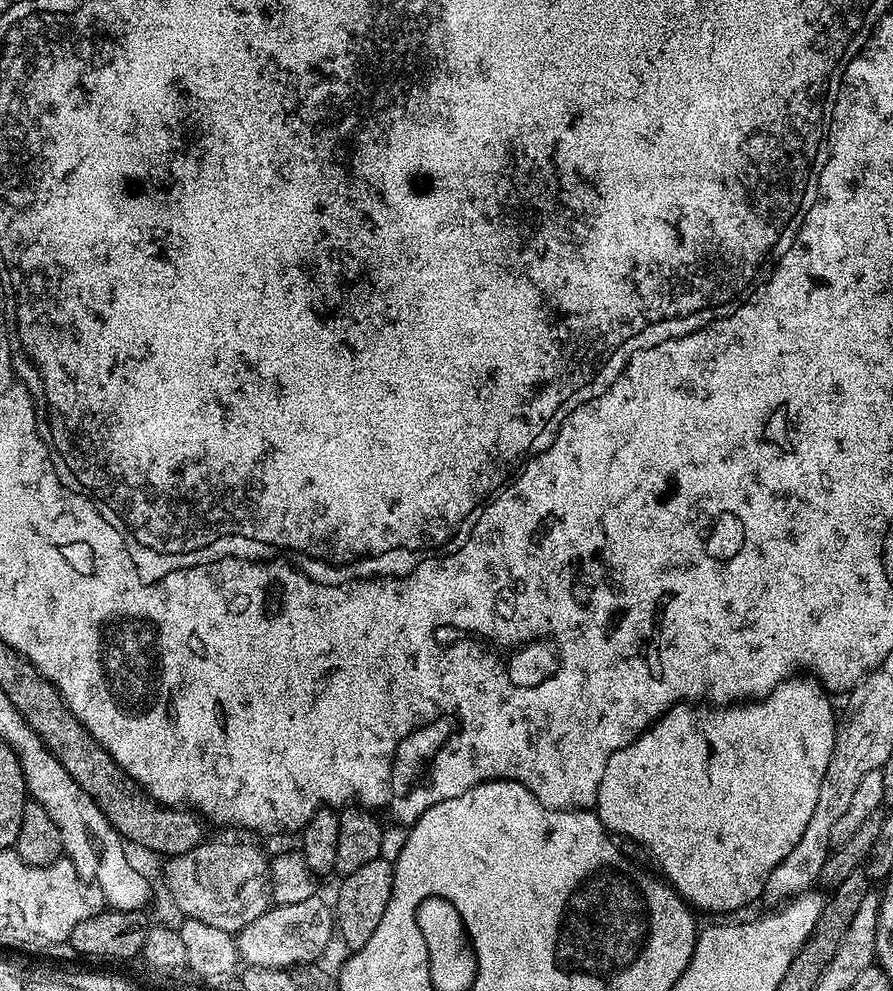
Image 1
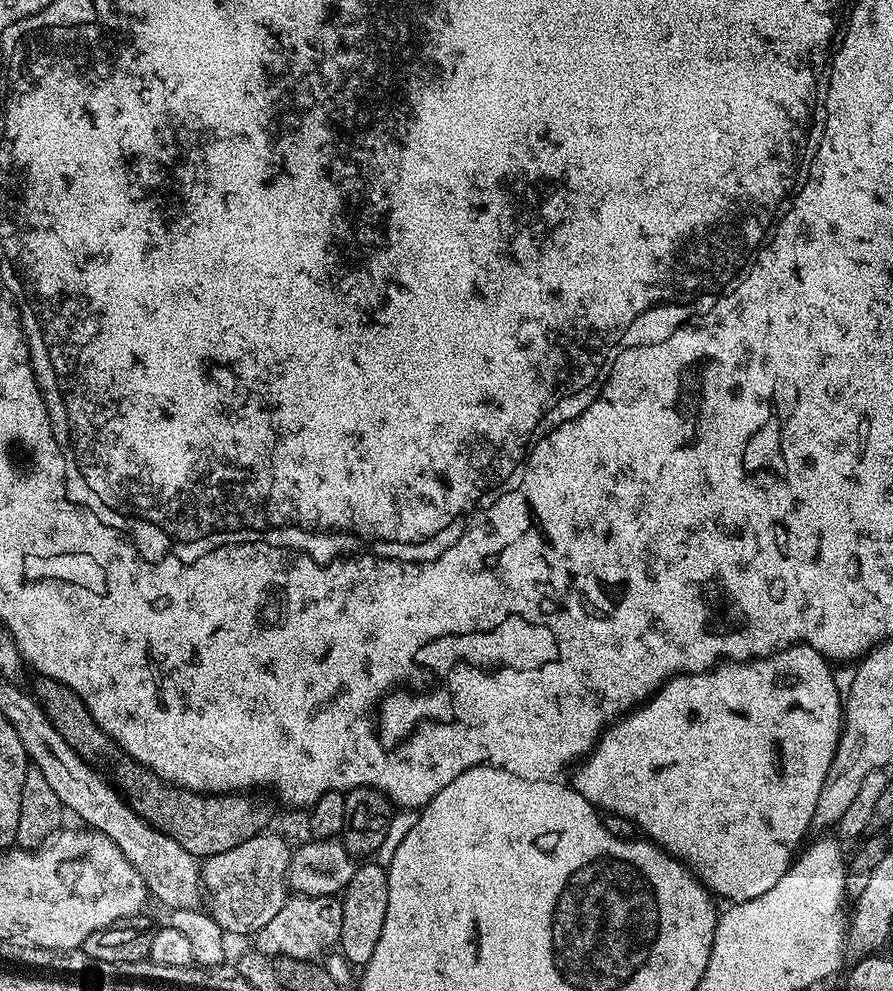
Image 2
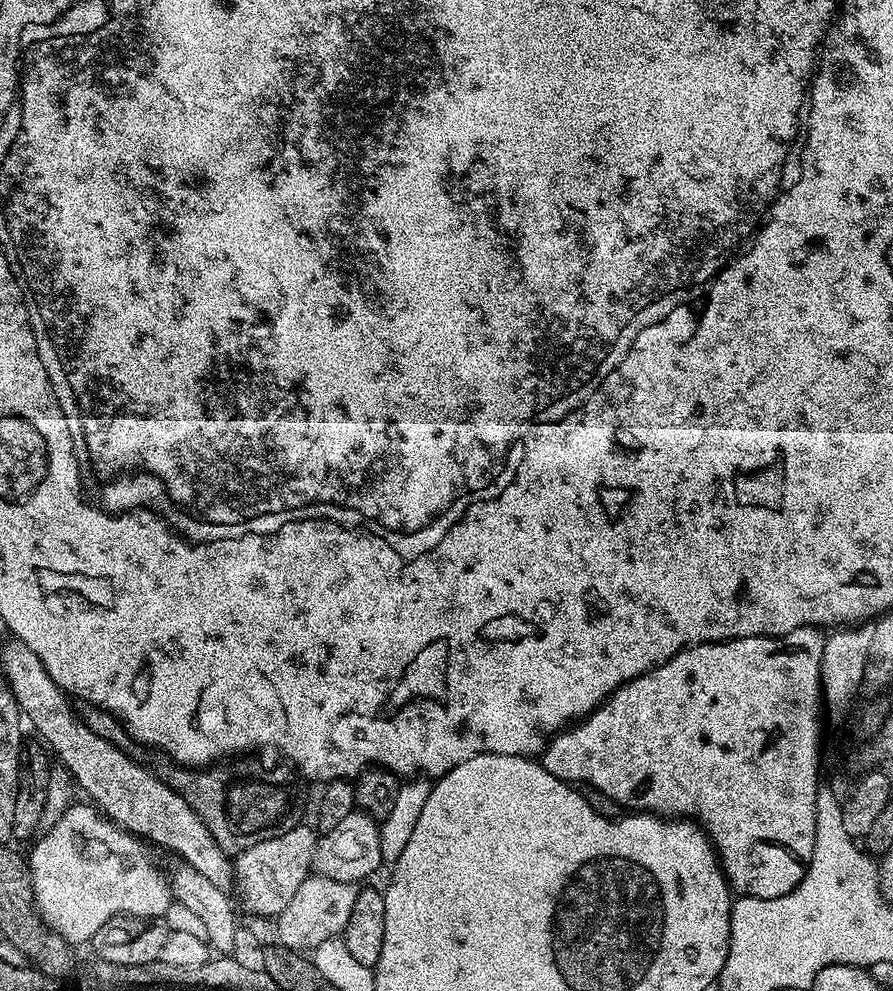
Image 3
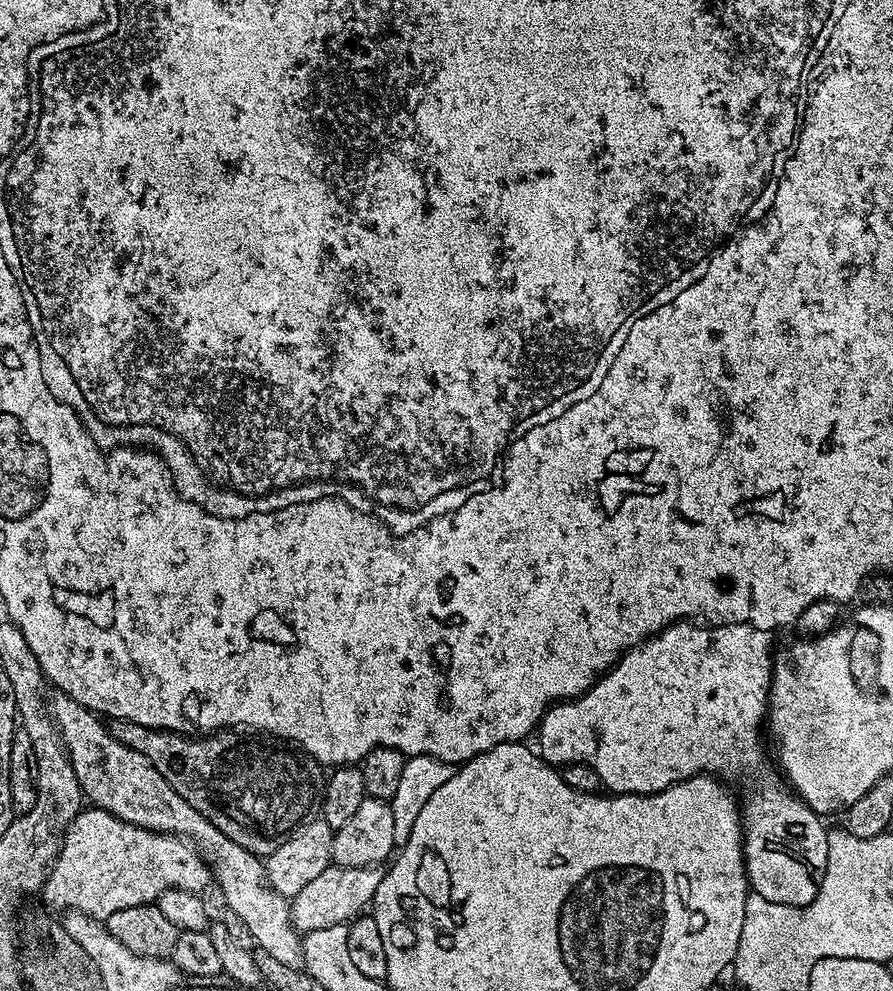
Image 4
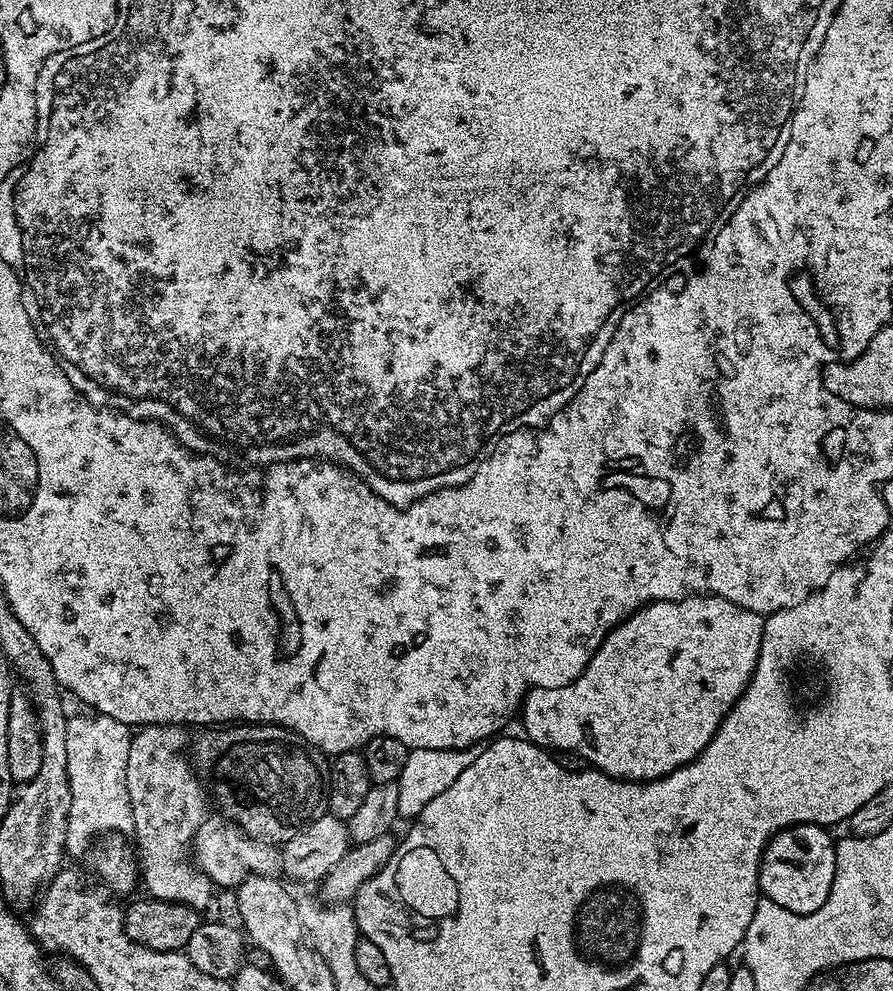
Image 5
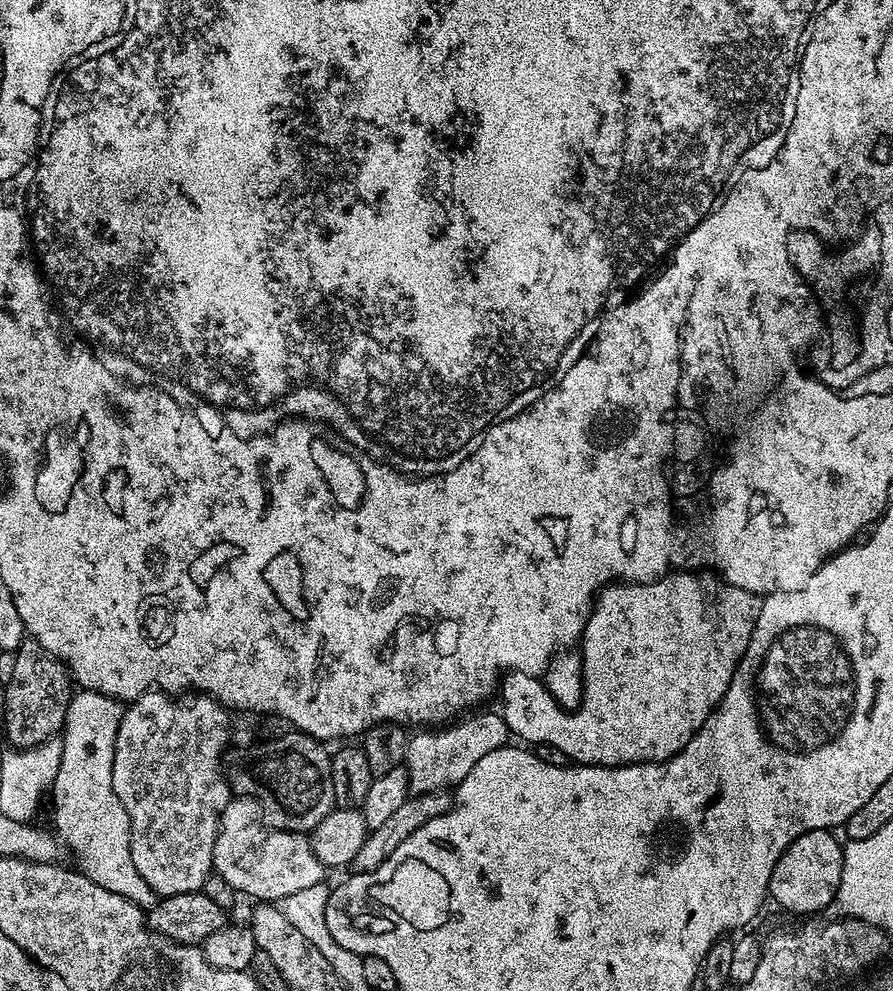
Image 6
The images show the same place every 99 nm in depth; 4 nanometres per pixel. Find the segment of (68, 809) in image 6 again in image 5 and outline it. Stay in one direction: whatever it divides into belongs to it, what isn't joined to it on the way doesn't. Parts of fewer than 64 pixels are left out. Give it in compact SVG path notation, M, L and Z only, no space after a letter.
M69 715L66 726L66 774L70 782L70 818L66 822L65 853L69 857L89 851L105 834L128 834L136 827L130 806L130 794L126 790L126 758L130 754L130 742L134 735L129 725L109 716Z

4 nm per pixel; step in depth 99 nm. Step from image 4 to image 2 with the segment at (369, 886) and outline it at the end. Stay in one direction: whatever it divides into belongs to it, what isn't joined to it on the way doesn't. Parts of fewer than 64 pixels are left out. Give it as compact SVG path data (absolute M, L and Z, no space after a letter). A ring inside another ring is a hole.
M289 895L288 901L266 922L266 926L255 933L259 951L271 958L289 956L303 960L316 960L340 943L342 930L343 899L336 896ZM327 948L332 948L328 949ZM325 951L325 952L324 952ZM324 952L324 953L323 953ZM321 955L321 956L320 956Z

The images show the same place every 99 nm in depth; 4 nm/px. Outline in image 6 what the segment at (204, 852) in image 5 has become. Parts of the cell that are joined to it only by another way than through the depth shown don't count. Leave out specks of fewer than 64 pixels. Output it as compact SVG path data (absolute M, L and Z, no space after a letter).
M236 796L226 806L220 819L218 838L214 842L214 872L221 875L233 887L237 894L244 892L253 896L256 902L282 902L290 894L298 894L298 890L310 890L310 886L325 883L326 869L324 863L314 854L312 841L303 832L283 832L280 828L270 828L261 819L255 800L244 796Z

